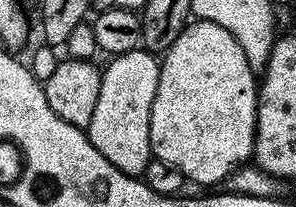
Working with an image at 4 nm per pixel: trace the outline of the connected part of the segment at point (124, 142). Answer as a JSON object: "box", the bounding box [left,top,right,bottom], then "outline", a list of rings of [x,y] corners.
{"box":[88,50,160,178],"outline":[[[137,50],[134,52],[127,52],[121,56],[113,56],[107,61],[108,65],[103,65],[100,73],[100,89],[98,90],[98,103],[94,105],[94,118],[90,118],[88,127],[88,140],[94,146],[94,150],[98,150],[98,154],[102,154],[102,158],[106,158],[106,162],[113,164],[118,170],[122,170],[127,176],[134,176],[137,178],[143,177],[146,166],[154,159],[152,155],[152,139],[150,138],[150,114],[154,106],[154,94],[158,90],[158,74],[160,73],[160,60],[157,59],[153,53],[147,50]]]}

